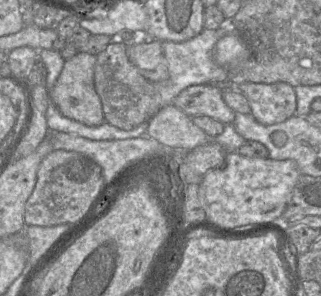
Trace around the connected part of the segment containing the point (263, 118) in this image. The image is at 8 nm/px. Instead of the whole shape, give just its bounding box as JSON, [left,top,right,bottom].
[235,82,296,125]

